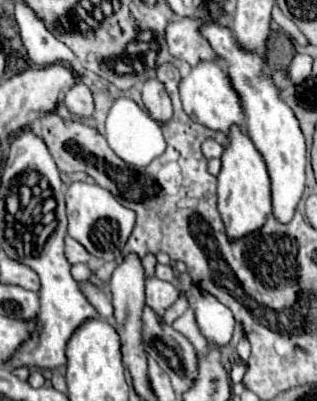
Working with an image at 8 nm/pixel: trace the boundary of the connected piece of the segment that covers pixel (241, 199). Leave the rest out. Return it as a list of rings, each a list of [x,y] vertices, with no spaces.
[[[233,126],[229,132],[231,144],[223,152],[223,166],[217,176],[217,196],[219,196],[219,214],[225,224],[225,232],[229,240],[239,240],[255,230],[259,230],[267,216],[271,214],[271,194],[269,194],[269,174],[265,170],[265,162],[253,142],[241,134],[239,126]]]

